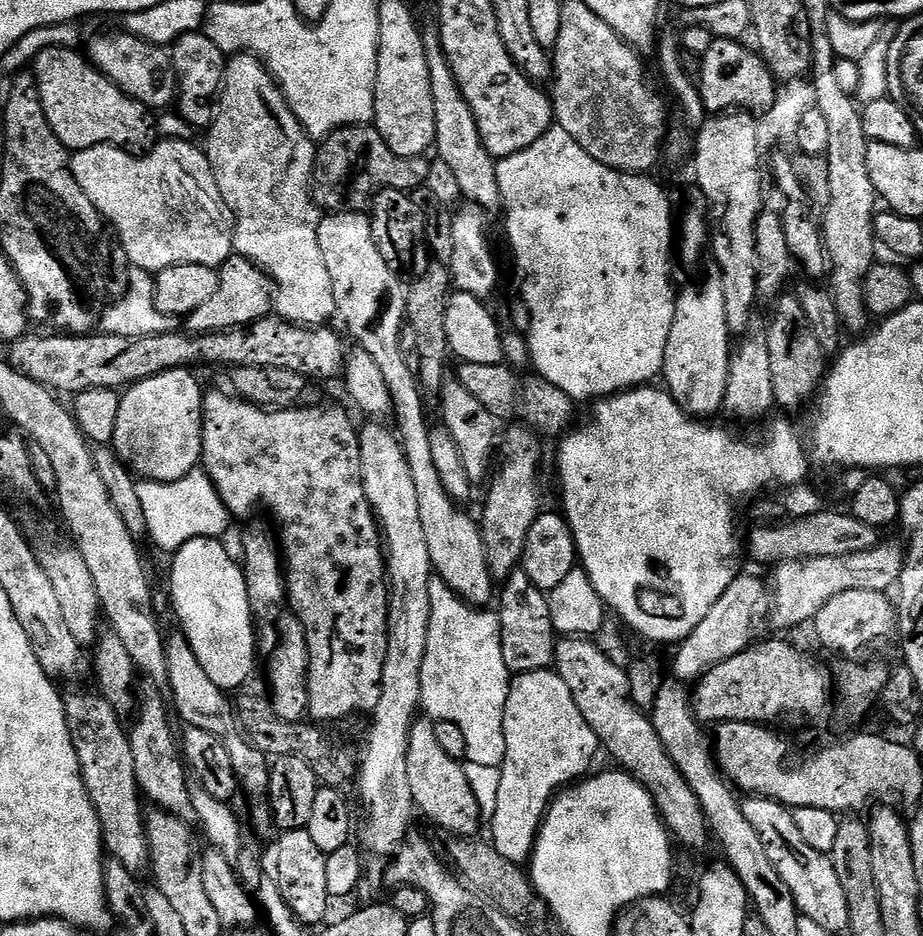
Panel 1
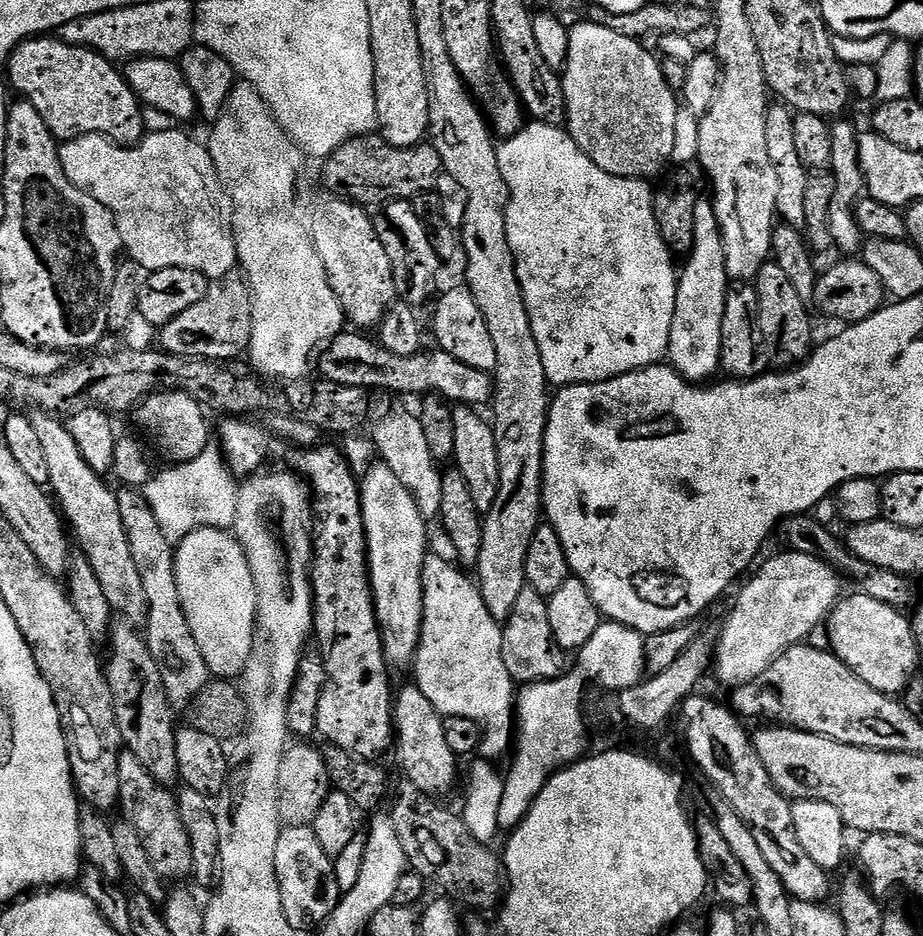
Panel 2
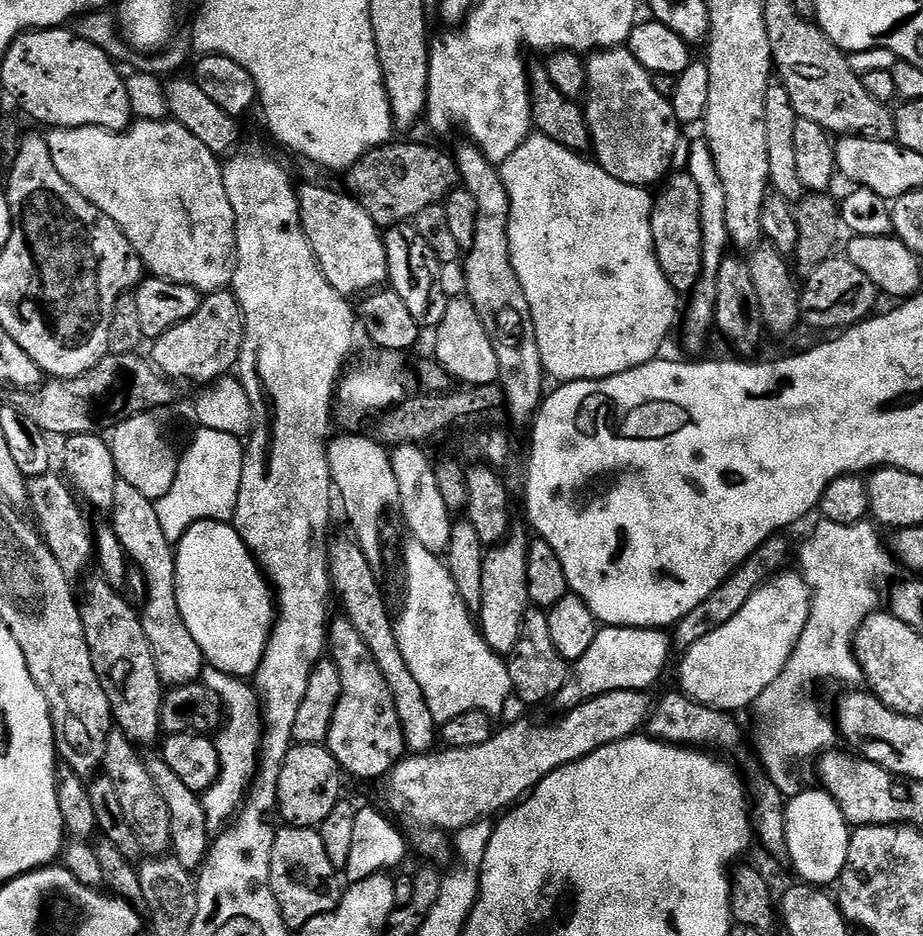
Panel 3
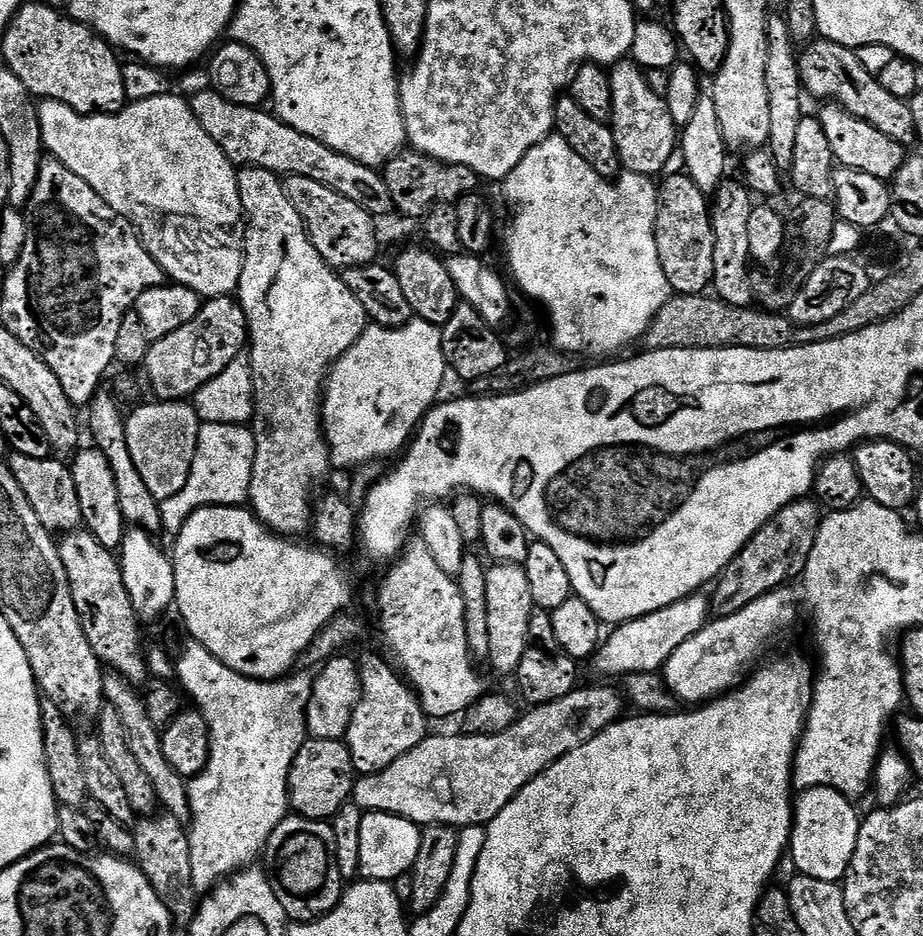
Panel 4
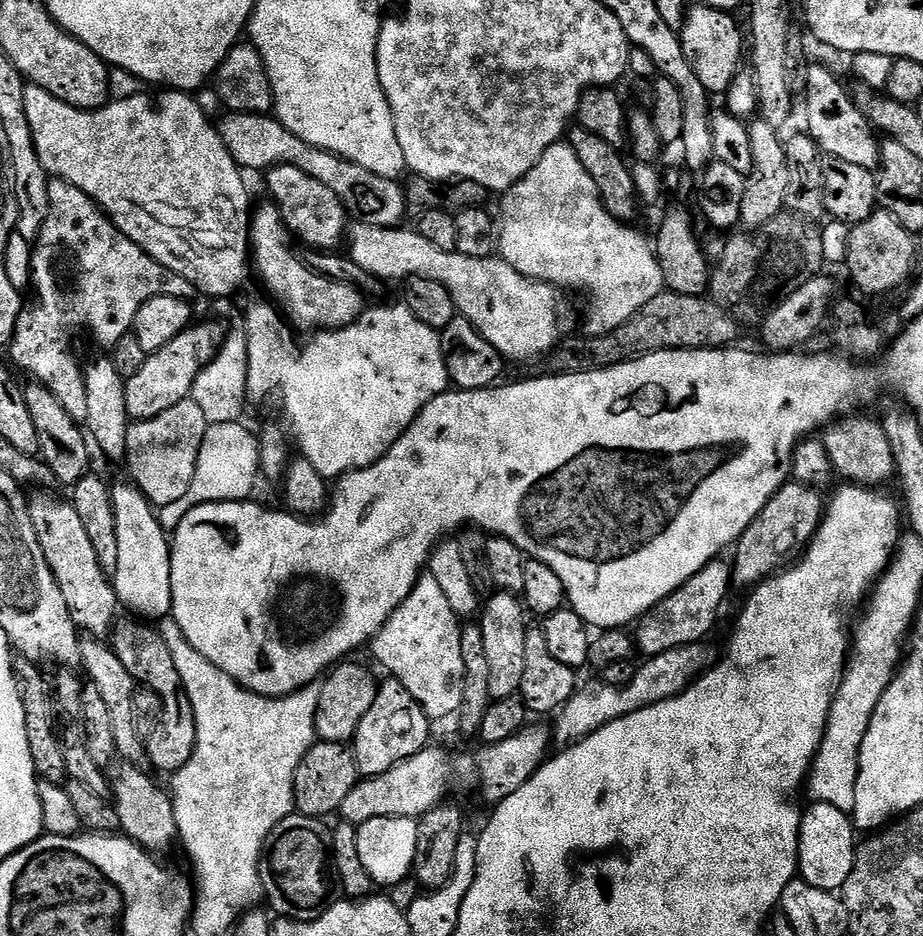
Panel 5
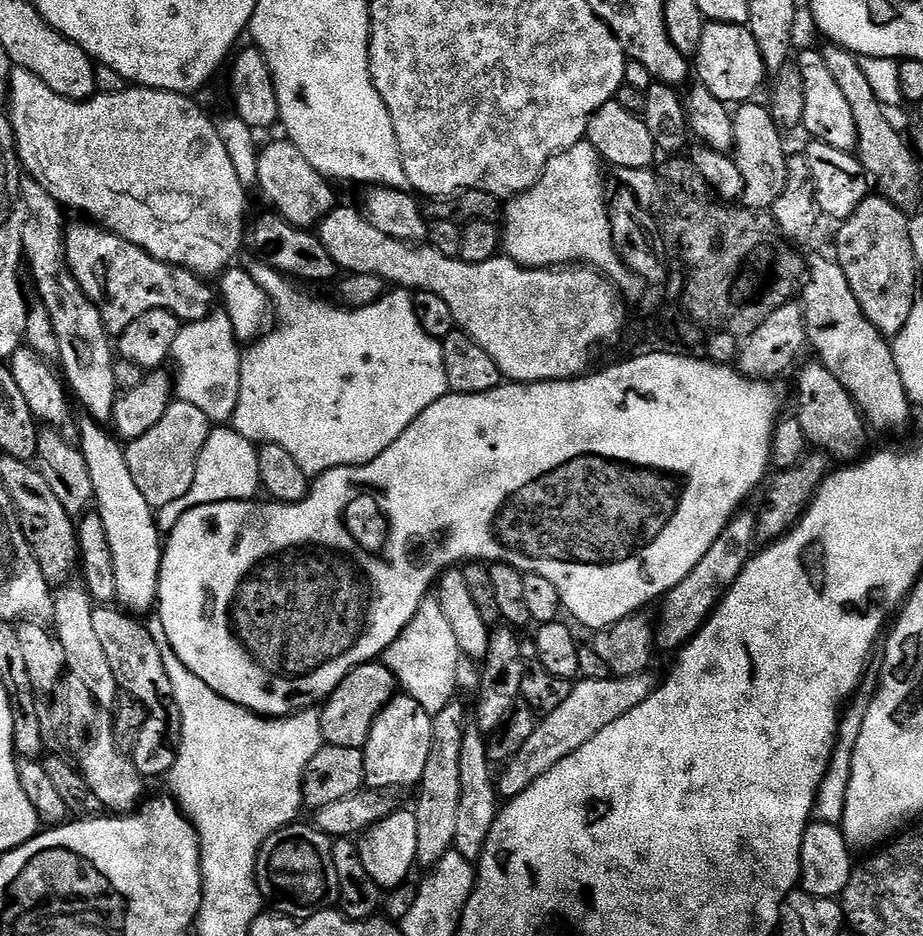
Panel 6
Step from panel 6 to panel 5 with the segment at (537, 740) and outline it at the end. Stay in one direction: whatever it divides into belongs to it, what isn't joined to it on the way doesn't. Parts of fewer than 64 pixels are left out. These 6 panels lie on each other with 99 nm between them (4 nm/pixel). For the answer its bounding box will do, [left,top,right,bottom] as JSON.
[552,642,711,746]

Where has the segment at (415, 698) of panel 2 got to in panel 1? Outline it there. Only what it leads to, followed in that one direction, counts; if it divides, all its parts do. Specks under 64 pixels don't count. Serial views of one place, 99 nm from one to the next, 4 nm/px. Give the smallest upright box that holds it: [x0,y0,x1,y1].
[406,718,482,838]

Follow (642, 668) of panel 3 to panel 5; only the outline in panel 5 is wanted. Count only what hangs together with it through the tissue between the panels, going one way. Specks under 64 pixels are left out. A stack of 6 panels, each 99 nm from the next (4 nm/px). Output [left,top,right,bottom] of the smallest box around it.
[634,558,733,657]

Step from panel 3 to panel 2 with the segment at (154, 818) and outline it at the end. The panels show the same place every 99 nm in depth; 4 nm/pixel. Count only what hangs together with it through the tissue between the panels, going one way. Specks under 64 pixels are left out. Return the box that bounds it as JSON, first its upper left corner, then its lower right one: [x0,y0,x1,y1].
[119,752,197,882]

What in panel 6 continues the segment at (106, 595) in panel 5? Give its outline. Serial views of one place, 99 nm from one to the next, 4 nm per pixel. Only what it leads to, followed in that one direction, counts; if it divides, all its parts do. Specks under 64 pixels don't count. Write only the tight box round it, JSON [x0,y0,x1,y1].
[4,458,80,585]

